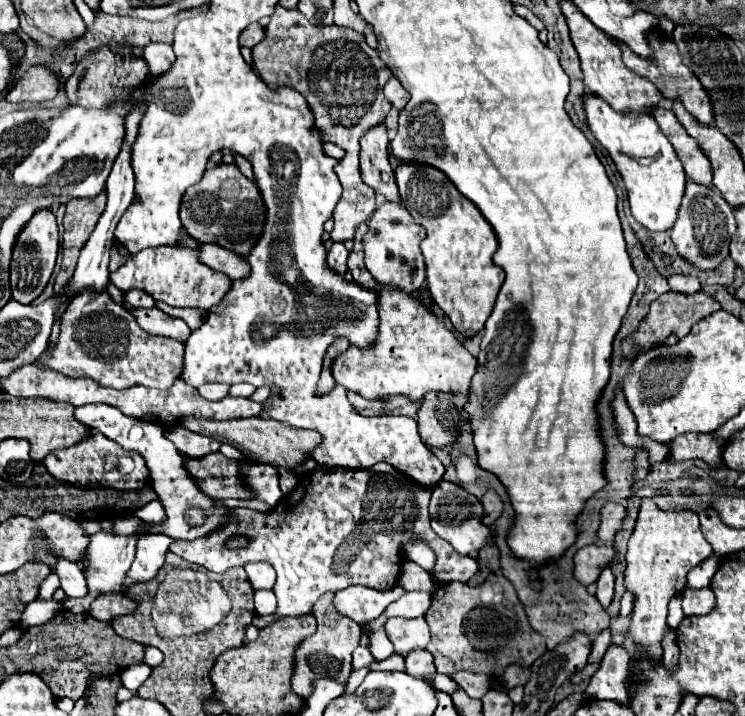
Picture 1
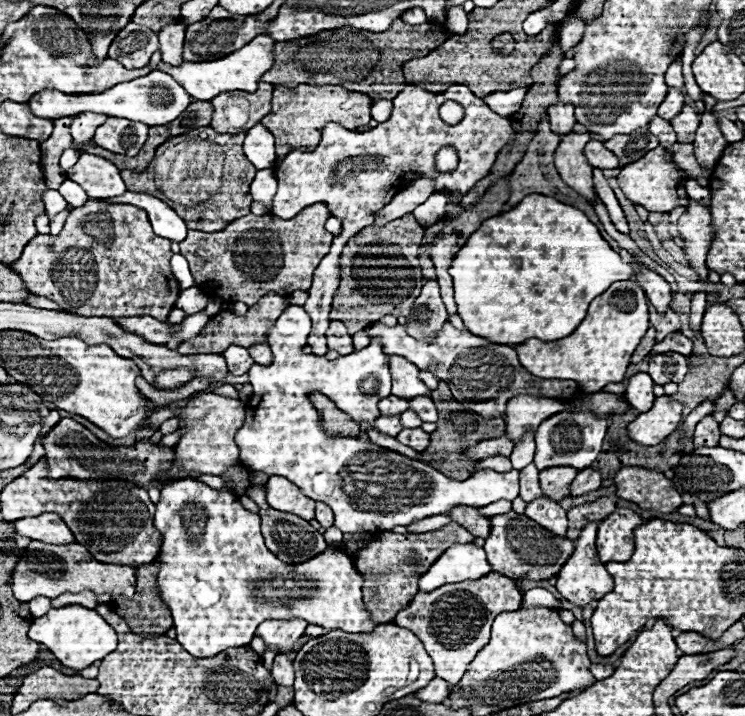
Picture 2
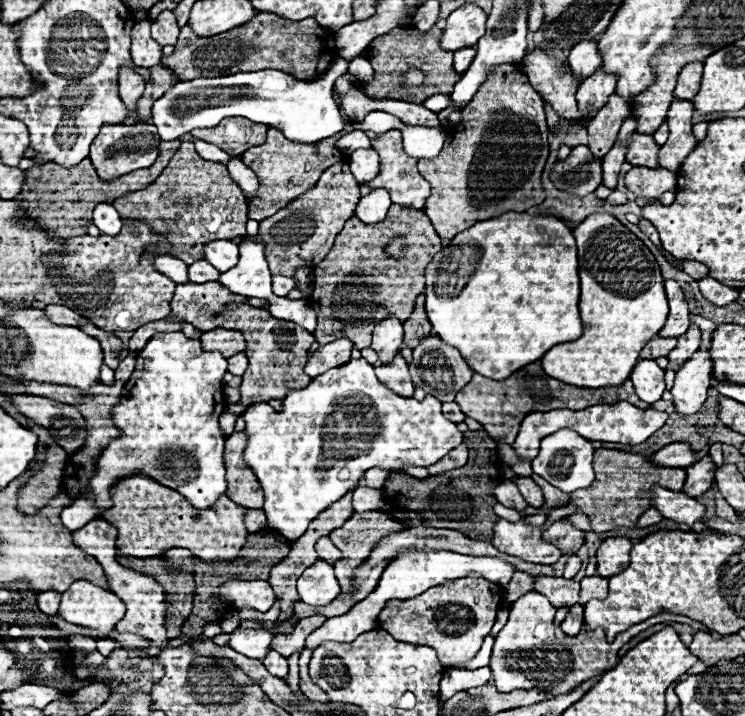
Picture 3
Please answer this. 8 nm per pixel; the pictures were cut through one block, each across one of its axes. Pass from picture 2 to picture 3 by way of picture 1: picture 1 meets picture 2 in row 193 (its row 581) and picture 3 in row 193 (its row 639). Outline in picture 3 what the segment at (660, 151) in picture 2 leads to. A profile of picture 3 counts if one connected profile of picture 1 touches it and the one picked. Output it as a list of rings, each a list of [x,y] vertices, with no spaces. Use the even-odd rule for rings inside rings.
[[[632,168],[624,176],[624,186],[642,198],[660,198],[664,192],[676,188],[676,174],[664,168]]]

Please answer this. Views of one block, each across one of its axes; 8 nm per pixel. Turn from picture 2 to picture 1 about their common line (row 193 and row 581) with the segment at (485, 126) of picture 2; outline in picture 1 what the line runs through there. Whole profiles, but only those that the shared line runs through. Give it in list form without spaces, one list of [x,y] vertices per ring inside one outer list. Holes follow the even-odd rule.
[[[376,464],[376,466],[372,466],[372,468],[362,468],[362,470],[334,468],[334,470],[328,470],[328,472],[316,468],[316,470],[312,470],[310,474],[304,474],[304,476],[298,480],[298,486],[296,486],[290,494],[282,496],[282,500],[280,500],[272,510],[268,510],[268,512],[258,512],[258,510],[250,510],[250,508],[232,508],[232,510],[226,514],[226,522],[224,522],[218,530],[214,530],[214,532],[210,532],[210,534],[206,534],[206,536],[202,536],[202,538],[196,538],[196,540],[176,540],[176,542],[170,546],[170,550],[172,550],[174,554],[182,556],[182,558],[188,560],[188,562],[200,564],[200,566],[204,566],[206,570],[218,572],[218,574],[222,574],[222,572],[226,572],[226,570],[230,570],[230,568],[236,568],[236,566],[244,566],[246,562],[270,562],[270,564],[274,566],[276,574],[278,574],[278,580],[276,580],[276,586],[274,586],[274,594],[276,594],[276,598],[278,598],[278,608],[276,608],[276,612],[274,612],[274,618],[276,618],[276,616],[304,616],[304,614],[310,614],[314,602],[316,602],[324,592],[338,592],[338,590],[342,590],[342,588],[346,588],[346,586],[352,586],[352,584],[362,584],[362,586],[374,588],[374,590],[390,590],[390,588],[394,588],[394,586],[398,584],[400,570],[402,570],[402,562],[404,562],[404,558],[400,556],[400,554],[402,554],[402,546],[408,544],[408,542],[412,542],[412,540],[424,540],[424,542],[436,552],[436,568],[434,568],[436,580],[440,580],[442,584],[454,582],[454,580],[466,584],[466,582],[468,582],[474,574],[478,574],[478,570],[480,570],[478,558],[458,554],[452,546],[444,544],[444,540],[440,540],[440,536],[436,536],[436,532],[430,528],[428,502],[430,502],[432,490],[434,490],[434,488],[430,488],[430,486],[420,486],[420,484],[416,484],[414,480],[406,478],[404,474],[396,472],[390,464]],[[230,532],[240,532],[240,534],[252,536],[252,544],[248,544],[248,548],[242,548],[242,552],[228,552],[228,548],[224,548],[224,540],[228,540]],[[372,554],[392,554],[392,556],[382,556],[382,558],[374,560]]]

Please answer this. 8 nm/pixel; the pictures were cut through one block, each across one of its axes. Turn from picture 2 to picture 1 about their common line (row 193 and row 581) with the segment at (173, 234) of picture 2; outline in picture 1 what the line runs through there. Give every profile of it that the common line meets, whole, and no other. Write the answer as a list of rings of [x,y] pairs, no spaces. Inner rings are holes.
[[[140,534],[136,536],[136,558],[132,568],[128,570],[124,588],[134,582],[146,582],[154,578],[164,564],[164,554],[168,546],[174,542],[172,536],[166,534]]]

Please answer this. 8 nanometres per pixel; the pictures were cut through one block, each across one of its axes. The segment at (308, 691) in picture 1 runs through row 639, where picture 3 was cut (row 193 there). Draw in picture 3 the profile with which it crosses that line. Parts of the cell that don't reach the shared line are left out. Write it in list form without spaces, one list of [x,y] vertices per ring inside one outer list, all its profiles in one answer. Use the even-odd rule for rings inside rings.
[[[348,164],[330,166],[324,170],[310,194],[292,202],[288,210],[280,210],[272,218],[262,220],[258,236],[264,242],[264,254],[272,276],[294,276],[300,266],[318,266],[330,252],[334,238],[344,228],[344,222],[352,218],[358,200],[360,184],[348,170]]]

